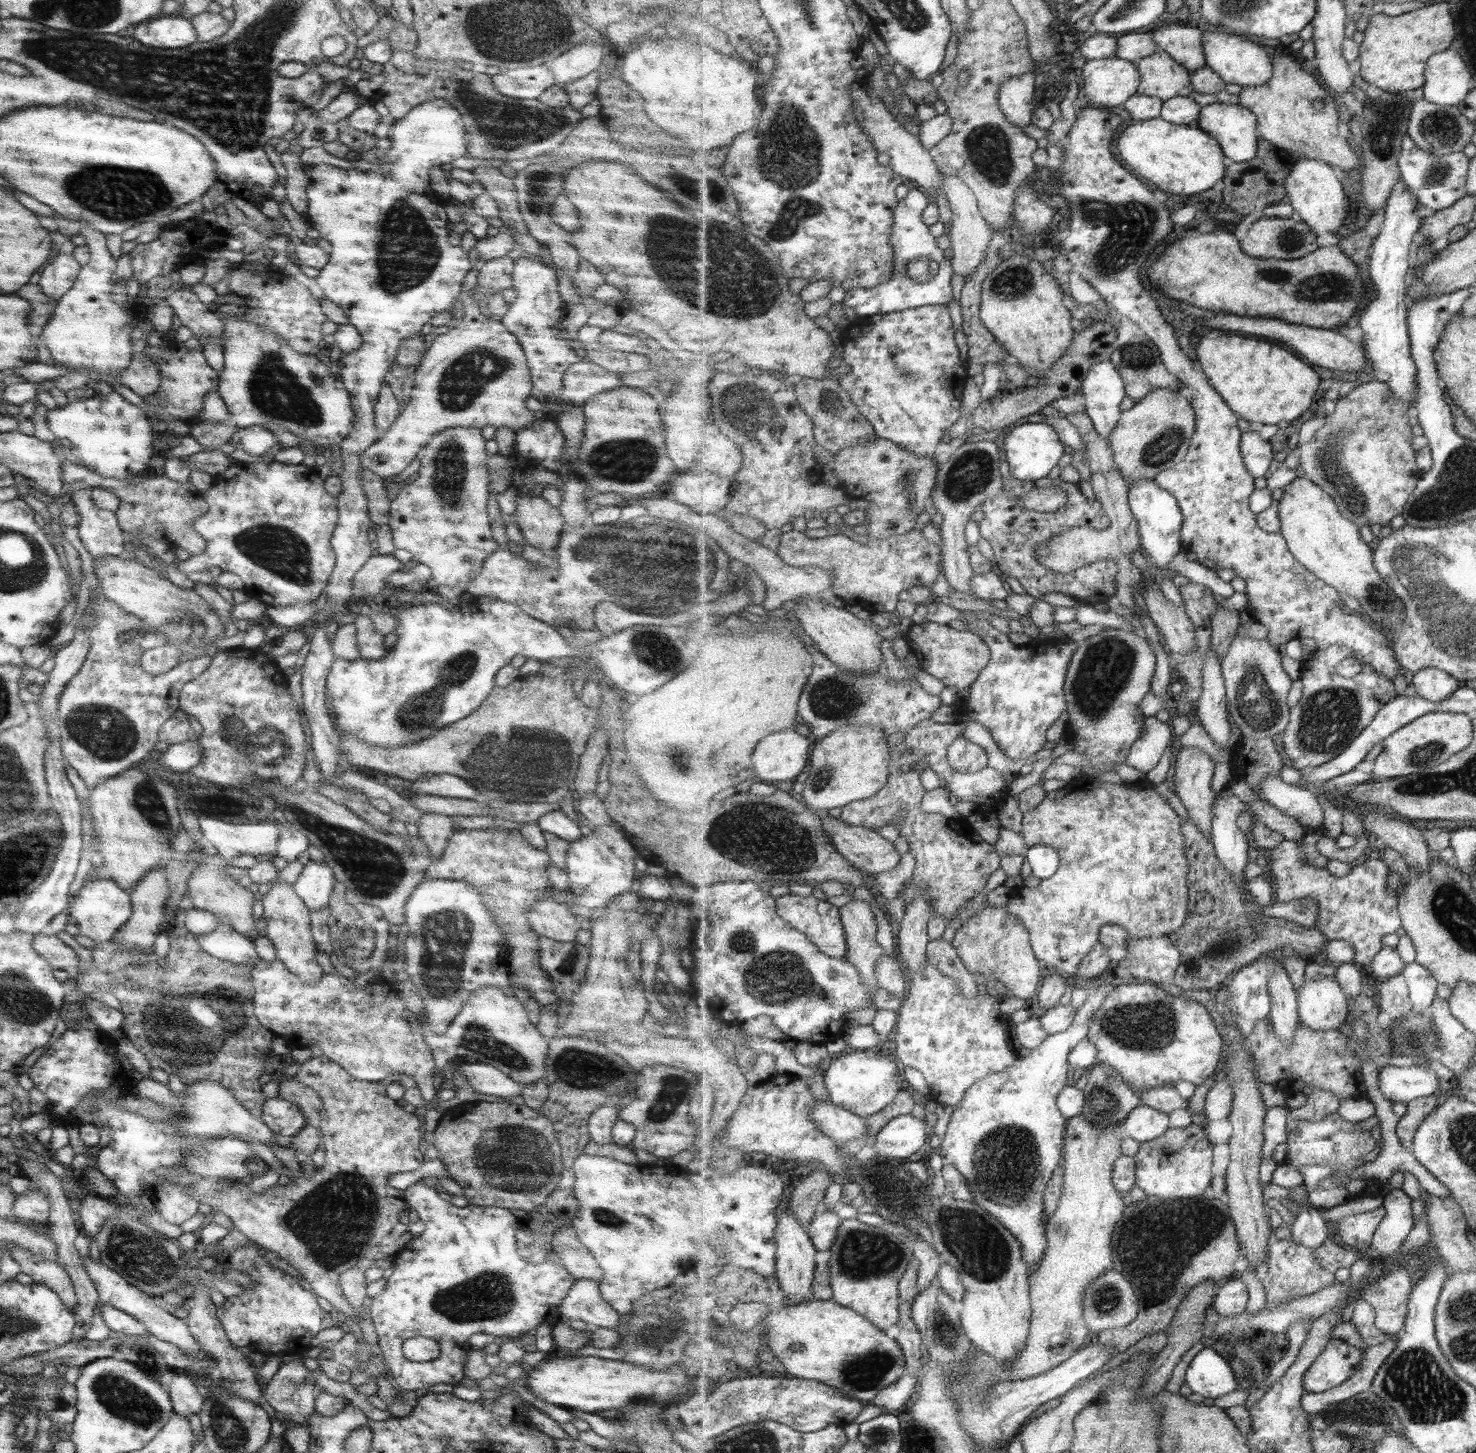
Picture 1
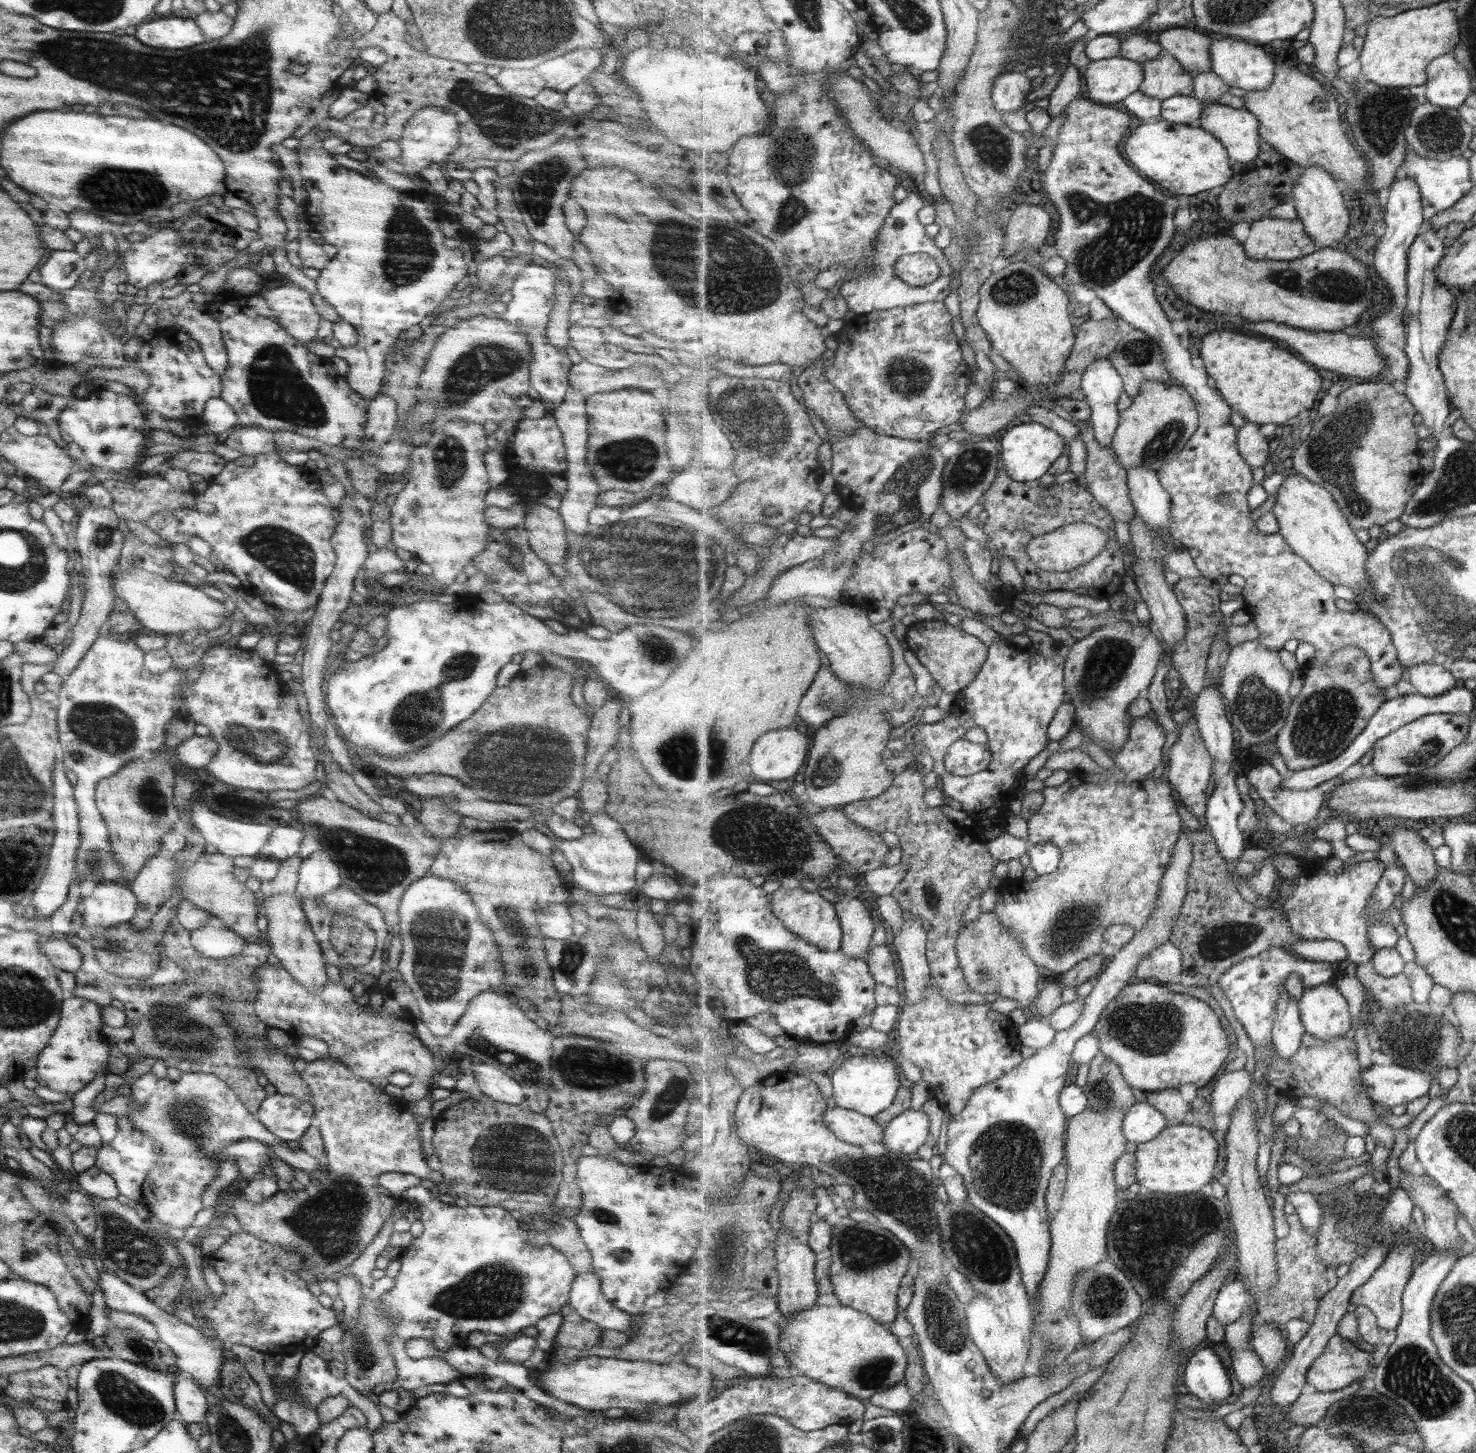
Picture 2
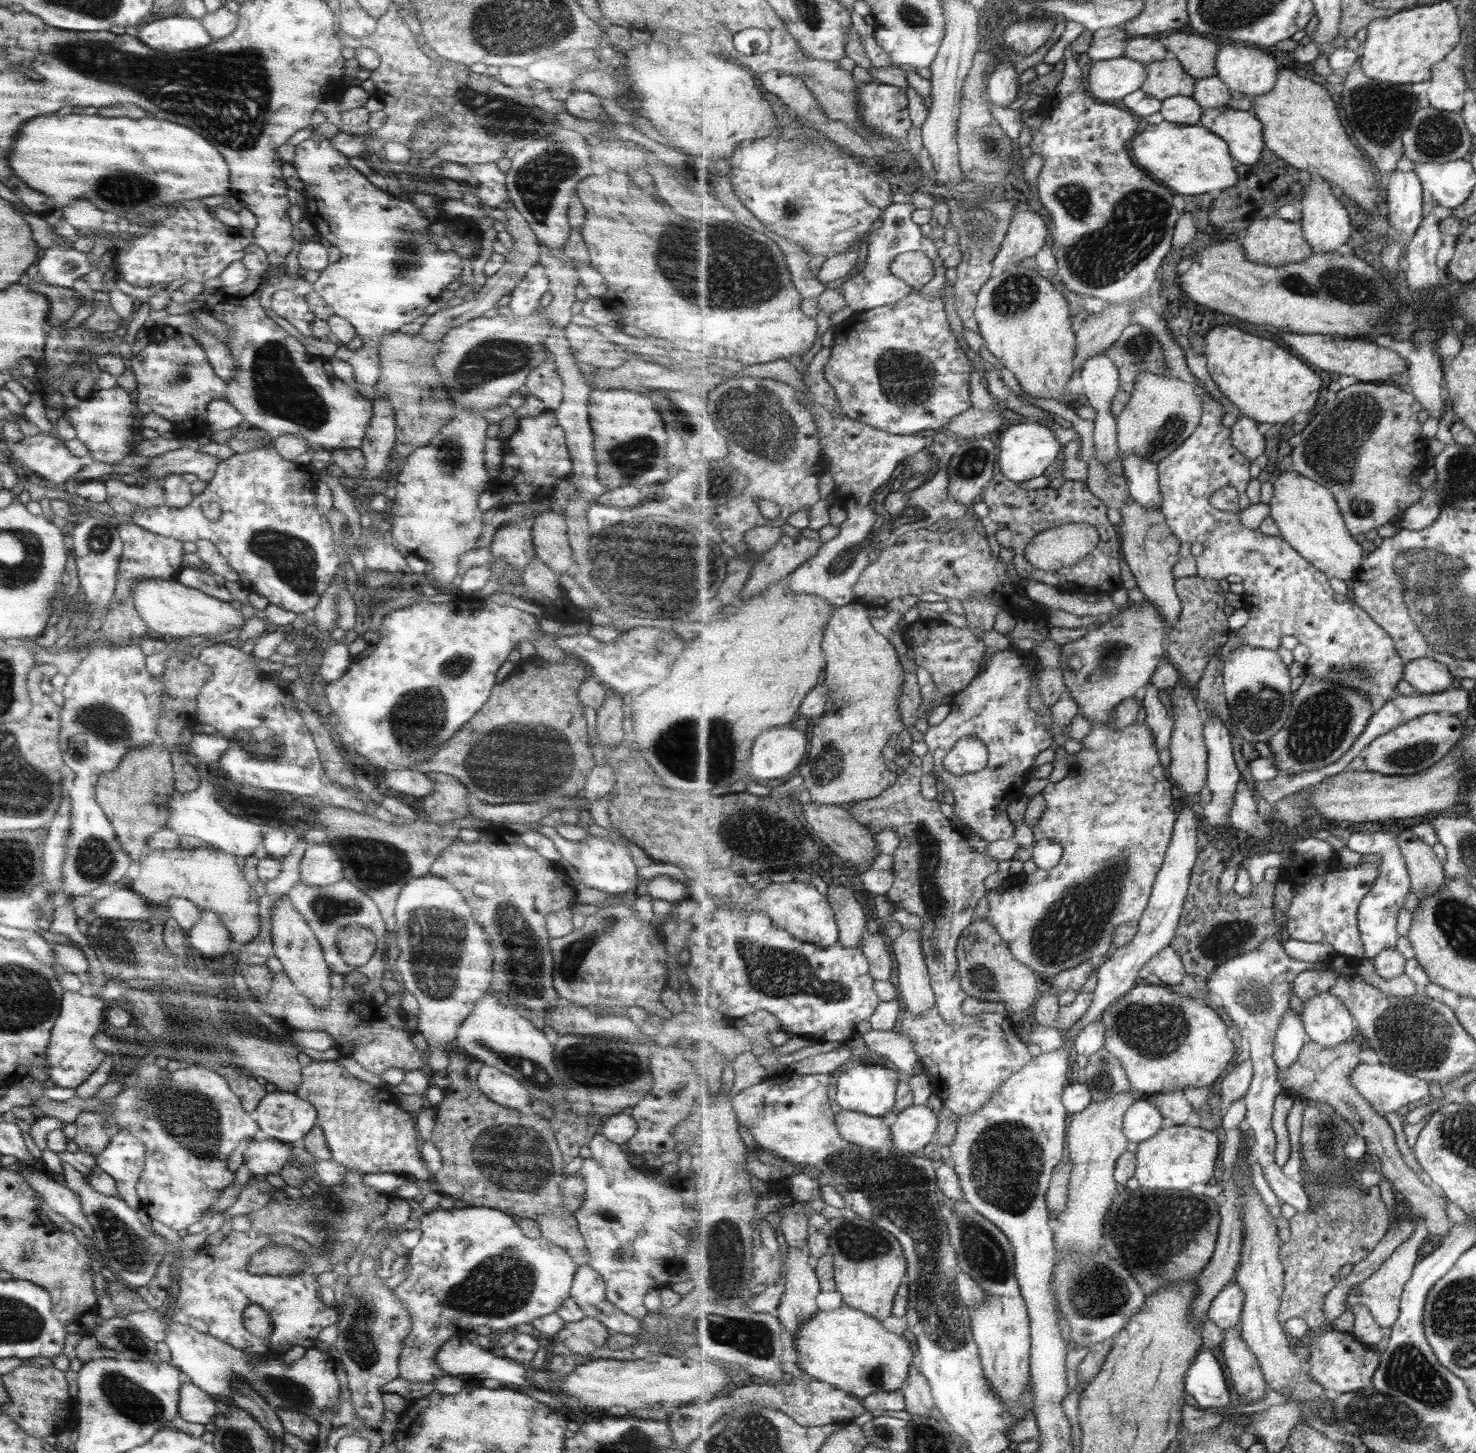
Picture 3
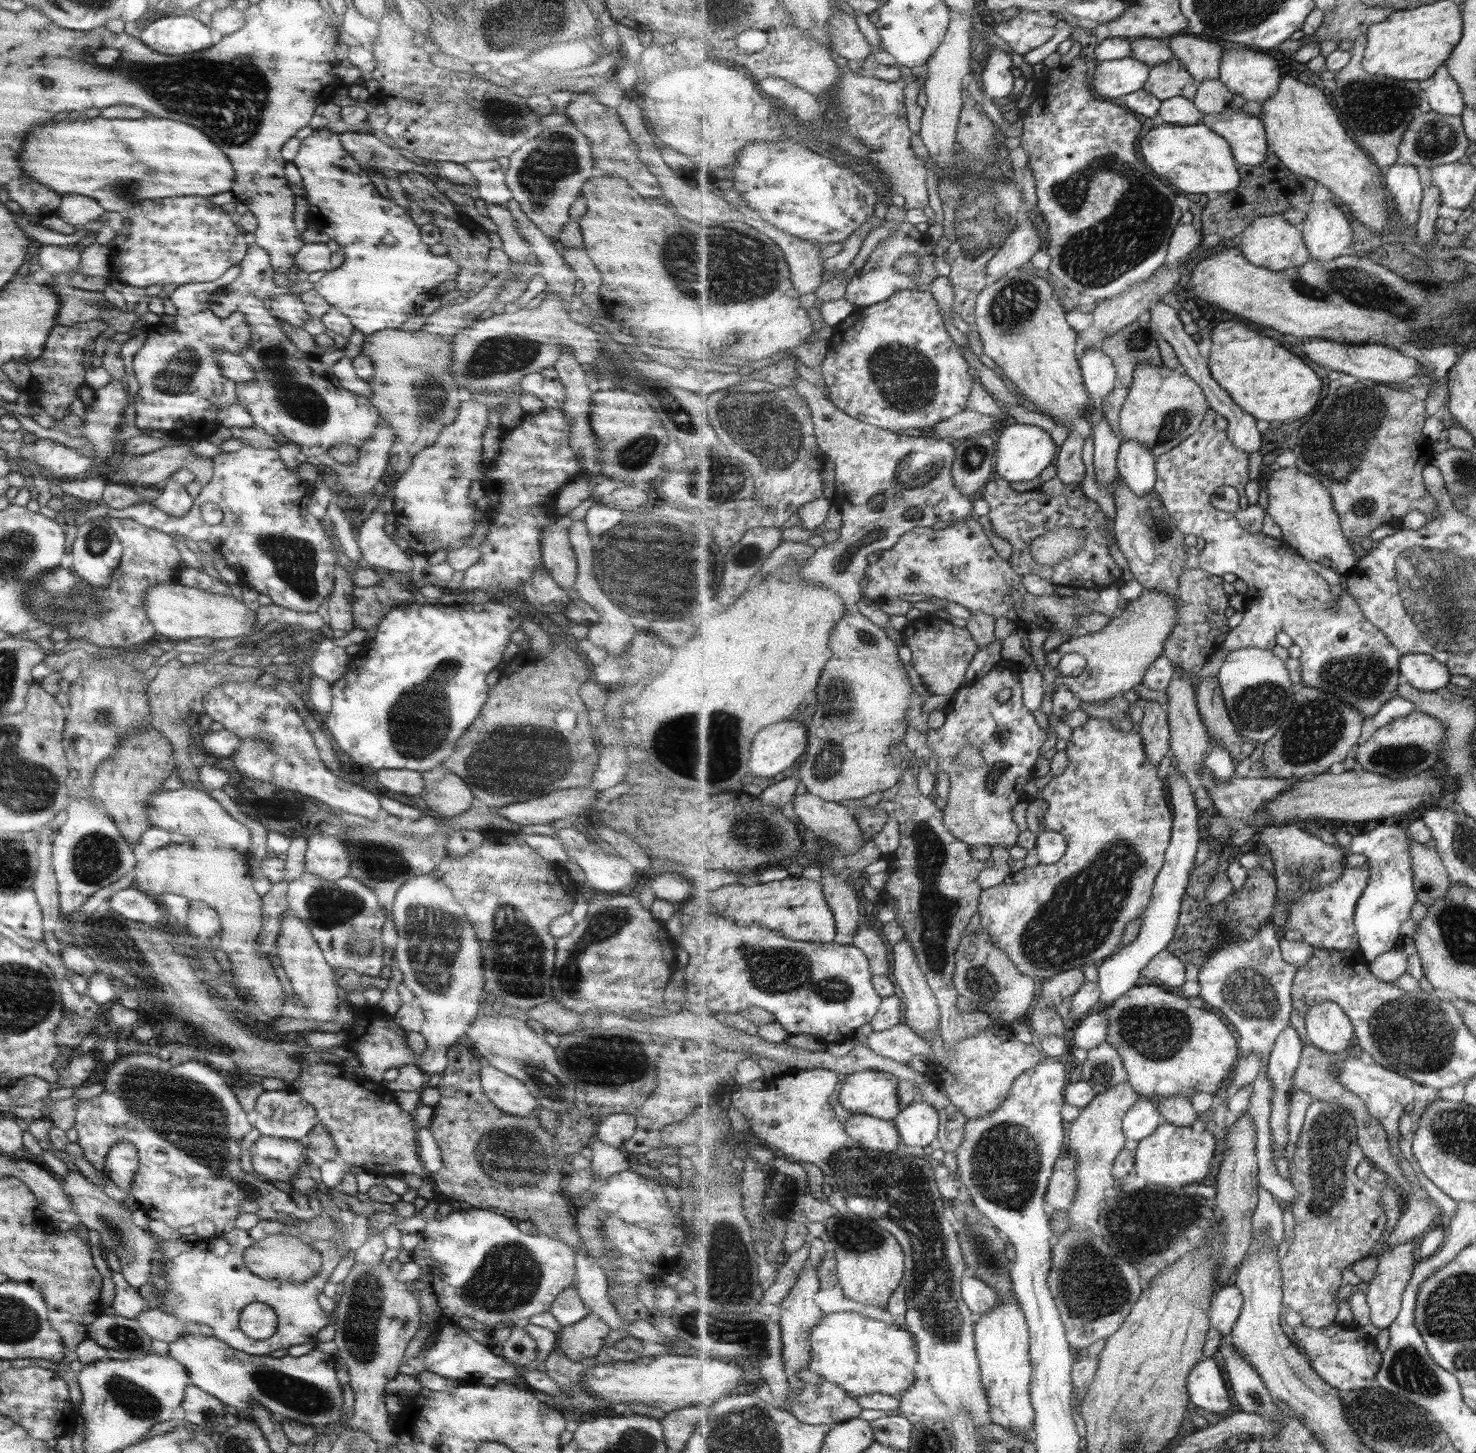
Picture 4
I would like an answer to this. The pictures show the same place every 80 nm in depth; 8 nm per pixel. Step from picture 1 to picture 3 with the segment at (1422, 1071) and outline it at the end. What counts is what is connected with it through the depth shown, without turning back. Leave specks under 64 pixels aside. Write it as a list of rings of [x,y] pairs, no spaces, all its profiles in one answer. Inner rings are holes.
[[[1381,1062],[1369,1065],[1359,1063],[1350,1072],[1351,1084],[1371,1103],[1371,1106],[1381,1115],[1387,1112],[1397,1112],[1399,1108],[1419,1102],[1429,1095],[1429,1082],[1423,1081],[1411,1074],[1405,1074],[1392,1066]]]

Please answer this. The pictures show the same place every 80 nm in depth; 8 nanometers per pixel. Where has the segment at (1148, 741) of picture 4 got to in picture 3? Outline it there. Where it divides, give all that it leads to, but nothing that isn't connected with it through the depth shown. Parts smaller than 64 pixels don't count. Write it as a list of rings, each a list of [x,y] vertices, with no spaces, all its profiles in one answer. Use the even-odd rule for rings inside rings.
[[[1150,685],[1142,702],[1142,719],[1154,731],[1154,741],[1158,743],[1158,750],[1170,748],[1173,729],[1175,726],[1174,717],[1169,716],[1167,706],[1159,700],[1159,688]]]

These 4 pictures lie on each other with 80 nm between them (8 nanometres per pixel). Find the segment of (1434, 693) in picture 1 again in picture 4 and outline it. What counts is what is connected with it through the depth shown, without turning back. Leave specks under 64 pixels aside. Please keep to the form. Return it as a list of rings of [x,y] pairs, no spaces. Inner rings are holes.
[[[1404,654],[1400,660],[1400,674],[1408,684],[1418,690],[1435,692],[1451,688],[1452,672],[1430,654]]]

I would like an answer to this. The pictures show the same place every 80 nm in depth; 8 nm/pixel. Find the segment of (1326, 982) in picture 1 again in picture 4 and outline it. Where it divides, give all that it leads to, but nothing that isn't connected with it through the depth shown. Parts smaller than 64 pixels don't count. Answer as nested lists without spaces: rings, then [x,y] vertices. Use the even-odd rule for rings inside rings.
[[[1320,1002],[1304,1020],[1307,1044],[1325,1052],[1346,1052],[1356,1040],[1353,1022],[1336,1002]]]

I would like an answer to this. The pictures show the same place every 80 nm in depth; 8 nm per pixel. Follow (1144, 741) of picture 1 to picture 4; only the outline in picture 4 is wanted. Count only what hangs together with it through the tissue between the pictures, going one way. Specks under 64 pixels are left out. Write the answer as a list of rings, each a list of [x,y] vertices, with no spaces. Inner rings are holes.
[[[1091,718],[1081,728],[1072,729],[1072,745],[1065,751],[1068,757],[1065,772],[1053,777],[1043,787],[1041,797],[1049,803],[1044,821],[1045,828],[1046,830],[1062,832],[1065,835],[1068,842],[1066,855],[1052,865],[1041,863],[1037,866],[1026,866],[1019,874],[1009,875],[999,886],[983,889],[981,904],[978,908],[980,926],[991,935],[997,949],[1001,949],[1009,955],[1009,959],[1015,963],[1021,974],[1040,980],[1053,978],[1054,975],[1062,972],[1084,967],[1089,962],[1095,962],[1095,960],[1102,962],[1115,955],[1117,948],[1123,943],[1123,931],[1126,930],[1126,926],[1132,921],[1140,919],[1143,913],[1147,911],[1147,907],[1150,906],[1155,882],[1159,872],[1163,869],[1163,865],[1166,864],[1166,852],[1169,850],[1170,840],[1172,839],[1174,811],[1169,808],[1169,800],[1167,800],[1167,797],[1170,796],[1167,778],[1164,778],[1163,781],[1157,776],[1157,766],[1147,756],[1146,746],[1143,744],[1143,737],[1138,727],[1125,731],[1111,721]]]

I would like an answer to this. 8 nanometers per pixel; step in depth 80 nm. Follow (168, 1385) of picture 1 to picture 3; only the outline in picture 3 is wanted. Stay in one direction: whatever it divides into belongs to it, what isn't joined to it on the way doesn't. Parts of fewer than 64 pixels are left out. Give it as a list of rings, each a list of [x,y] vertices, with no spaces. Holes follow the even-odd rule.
[[[192,1383],[181,1384],[177,1398],[178,1405],[175,1418],[210,1428],[211,1420],[215,1419],[215,1415],[219,1411],[215,1407],[216,1398],[205,1395]]]

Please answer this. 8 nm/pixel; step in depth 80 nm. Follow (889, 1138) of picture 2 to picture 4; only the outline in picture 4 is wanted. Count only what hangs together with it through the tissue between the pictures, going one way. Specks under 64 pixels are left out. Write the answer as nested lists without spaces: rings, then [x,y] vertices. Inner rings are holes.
[[[921,1099],[902,1109],[894,1123],[901,1135],[902,1144],[921,1148],[933,1145],[941,1126],[939,1111]]]

